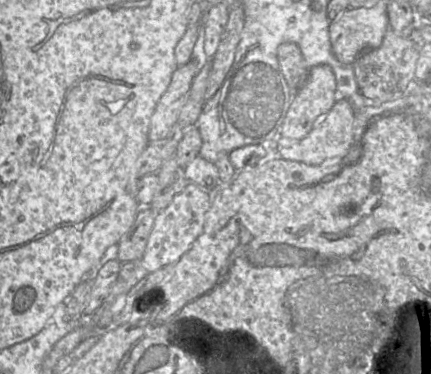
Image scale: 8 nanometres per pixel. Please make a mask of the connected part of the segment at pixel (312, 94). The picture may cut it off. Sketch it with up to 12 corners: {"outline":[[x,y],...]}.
{"outline":[[329,65],[309,69],[279,138],[301,140],[337,100]]}

